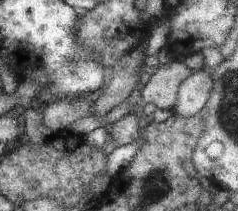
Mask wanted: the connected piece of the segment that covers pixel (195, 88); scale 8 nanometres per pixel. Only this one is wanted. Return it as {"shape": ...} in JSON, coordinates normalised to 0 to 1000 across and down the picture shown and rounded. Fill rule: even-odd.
{"shape":[[[870,327],[807,341],[748,417],[727,540],[756,555],[824,555],[861,512],[887,427],[887,360]]]}

